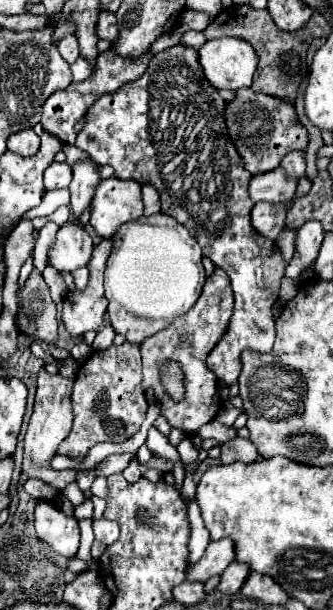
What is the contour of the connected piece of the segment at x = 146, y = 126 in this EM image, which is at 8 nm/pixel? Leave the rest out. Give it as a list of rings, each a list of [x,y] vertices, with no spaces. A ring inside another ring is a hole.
[[[177,44],[155,54],[149,62],[147,72],[139,80],[131,82],[131,86],[123,86],[123,90],[117,90],[115,94],[101,96],[87,110],[85,126],[77,134],[75,146],[89,152],[97,164],[113,166],[117,178],[153,184],[161,196],[161,212],[181,222],[199,242],[203,254],[209,256],[215,266],[221,266],[227,272],[235,296],[235,310],[229,322],[229,330],[219,346],[215,346],[215,350],[209,354],[207,366],[217,374],[221,384],[231,386],[241,374],[243,350],[269,352],[273,348],[275,322],[271,306],[279,298],[279,286],[285,276],[285,262],[275,242],[267,242],[265,238],[259,238],[255,230],[251,230],[249,212],[253,202],[247,198],[247,178],[251,178],[251,174],[243,168],[235,146],[231,146],[231,140],[227,138],[223,106],[225,100],[217,94],[215,88],[209,86],[207,78],[203,78],[197,62],[197,52],[193,48]]]

